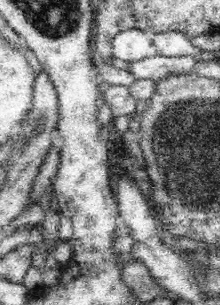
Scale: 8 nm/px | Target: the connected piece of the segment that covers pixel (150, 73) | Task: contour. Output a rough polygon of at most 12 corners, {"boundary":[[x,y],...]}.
{"boundary":[[154,56],[130,63],[137,80],[195,74],[196,60]]}

